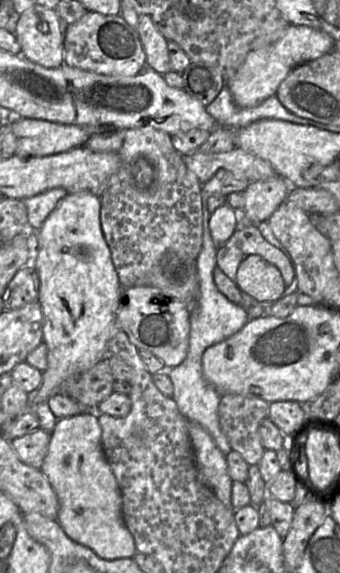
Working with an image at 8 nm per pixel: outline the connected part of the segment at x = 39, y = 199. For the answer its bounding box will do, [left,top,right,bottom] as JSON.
[23,188,67,231]

